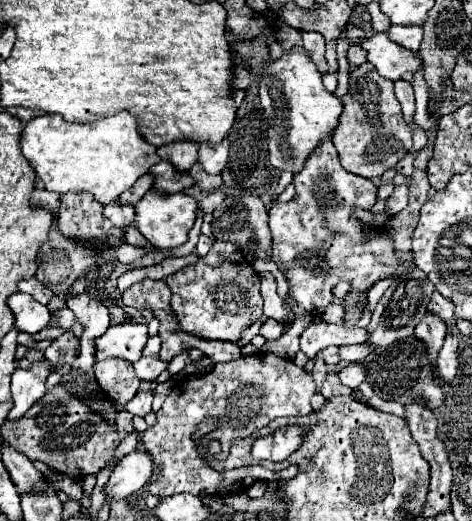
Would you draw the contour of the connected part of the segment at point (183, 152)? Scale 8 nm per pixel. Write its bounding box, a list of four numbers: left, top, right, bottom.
[159,141,197,171]

